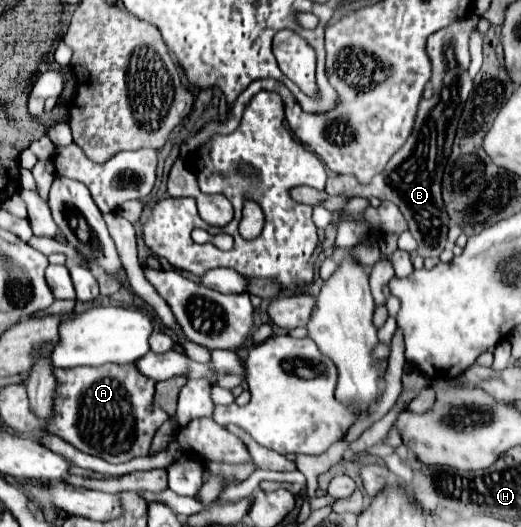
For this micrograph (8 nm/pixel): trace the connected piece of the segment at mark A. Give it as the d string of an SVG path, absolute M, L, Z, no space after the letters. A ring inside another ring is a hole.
M135 363L55 369L55 377L55 419L49 431L69 441L75 449L97 455L107 463L125 463L133 457L147 455L155 431L169 419L163 409L151 407L155 381L137 373Z

